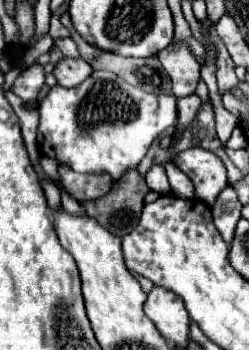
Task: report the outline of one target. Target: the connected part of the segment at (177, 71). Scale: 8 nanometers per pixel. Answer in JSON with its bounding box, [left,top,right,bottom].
[158,44,200,96]

